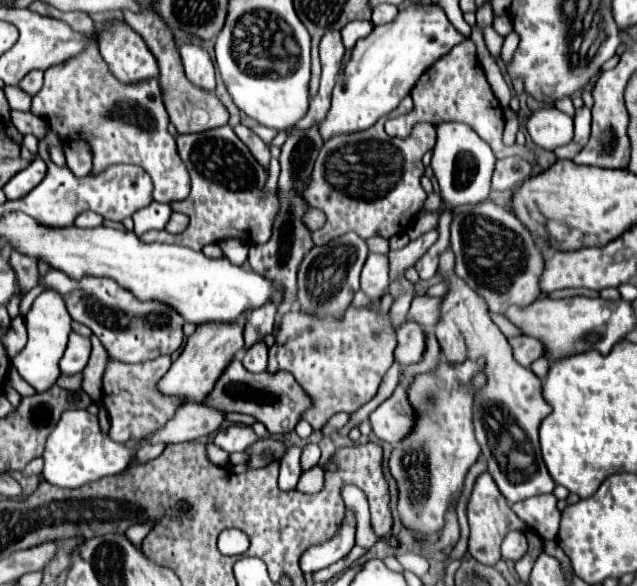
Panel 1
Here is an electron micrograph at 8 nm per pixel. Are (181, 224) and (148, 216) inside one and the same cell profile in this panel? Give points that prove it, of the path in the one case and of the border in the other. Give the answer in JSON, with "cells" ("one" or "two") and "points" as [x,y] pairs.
{"cells":"two","points":[[164,230],[165,225],[167,225],[169,219],[171,218],[172,212]]}

